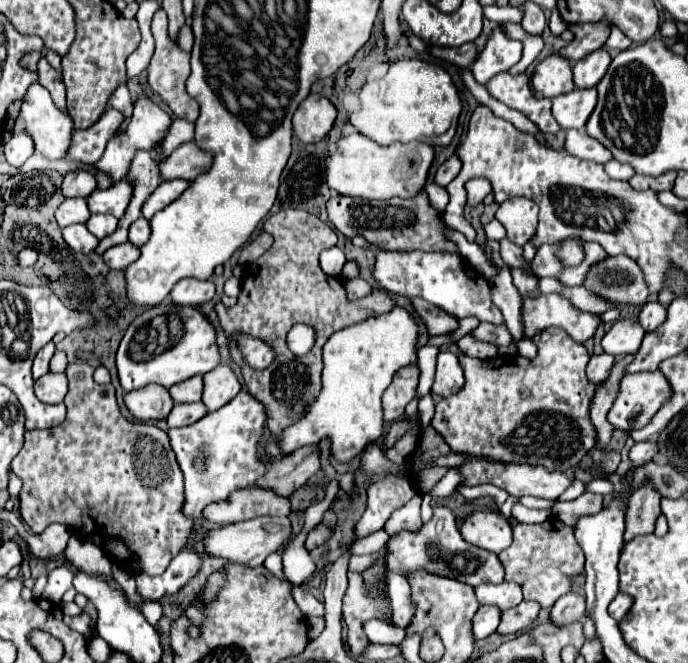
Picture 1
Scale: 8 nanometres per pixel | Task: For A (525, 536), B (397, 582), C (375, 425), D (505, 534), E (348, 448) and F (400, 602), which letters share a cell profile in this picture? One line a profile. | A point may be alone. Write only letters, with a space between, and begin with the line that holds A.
A
B F
C E
D

